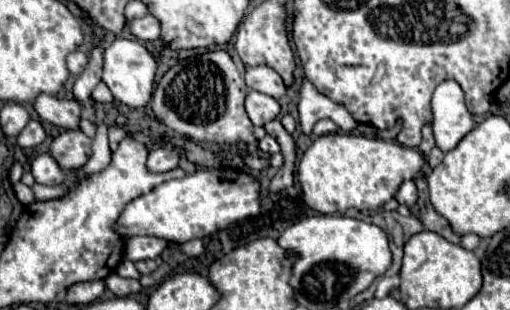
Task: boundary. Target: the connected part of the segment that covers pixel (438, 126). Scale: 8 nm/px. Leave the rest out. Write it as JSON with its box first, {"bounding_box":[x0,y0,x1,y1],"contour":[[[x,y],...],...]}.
{"bounding_box":[432,80,474,152],"contour":[[[454,80],[442,82],[432,98],[432,132],[436,146],[450,152],[474,128],[472,114],[466,110],[464,92]]]}

